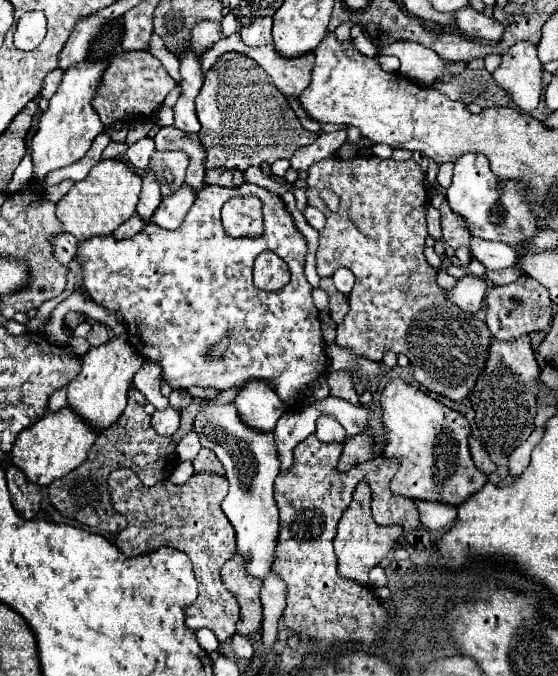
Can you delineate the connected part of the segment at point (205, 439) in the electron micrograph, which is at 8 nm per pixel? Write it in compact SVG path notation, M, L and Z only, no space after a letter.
M208 400L200 402L202 410L194 418L194 428L204 448L212 448L224 466L224 474L230 482L230 492L222 502L222 510L236 530L236 552L244 560L248 574L264 580L274 564L278 546L278 506L274 500L274 478L280 464L274 450L272 434L250 430L236 414L234 404L222 406Z

